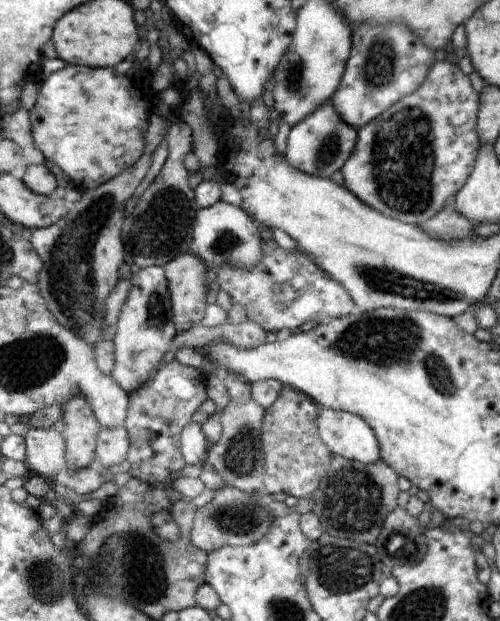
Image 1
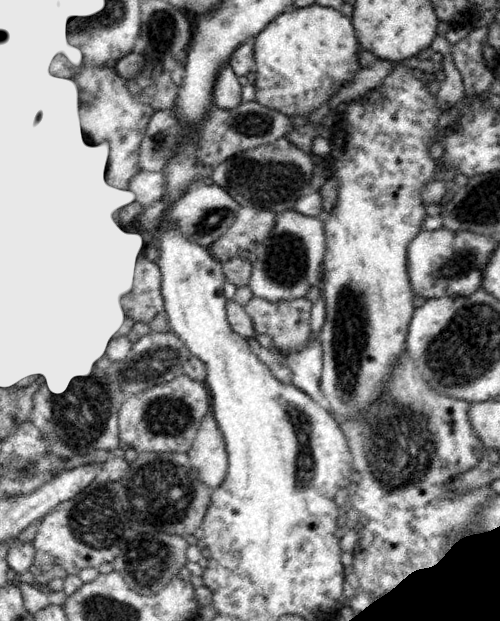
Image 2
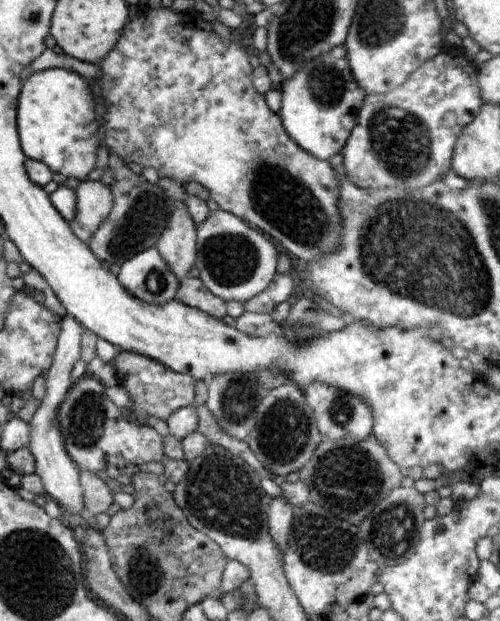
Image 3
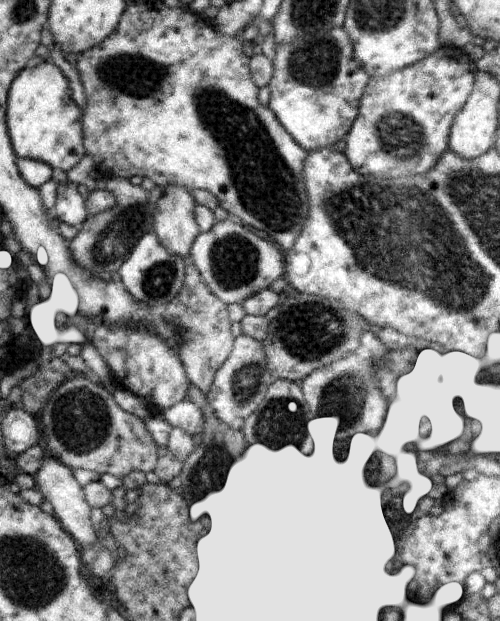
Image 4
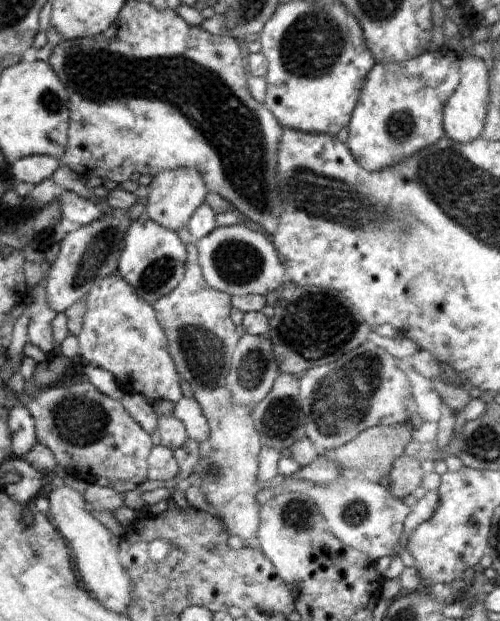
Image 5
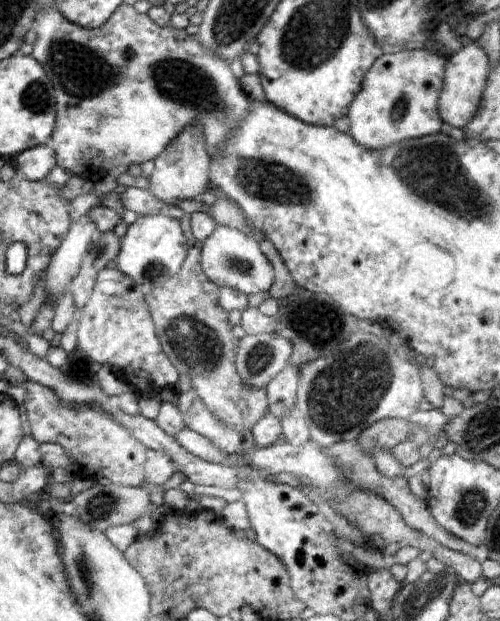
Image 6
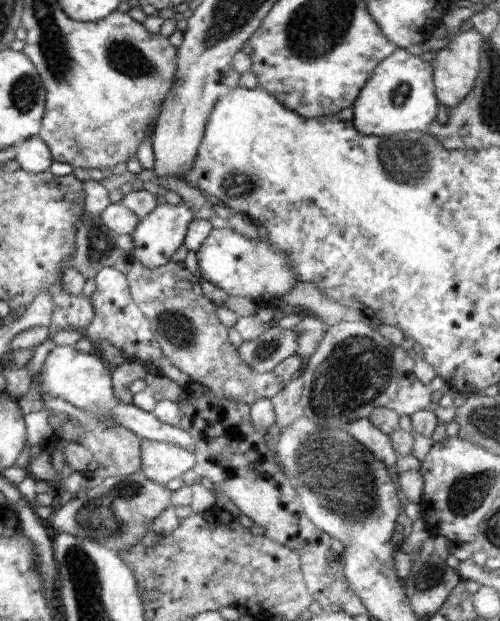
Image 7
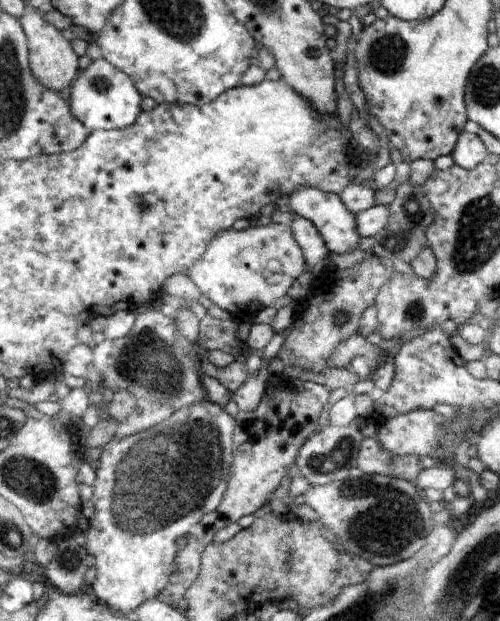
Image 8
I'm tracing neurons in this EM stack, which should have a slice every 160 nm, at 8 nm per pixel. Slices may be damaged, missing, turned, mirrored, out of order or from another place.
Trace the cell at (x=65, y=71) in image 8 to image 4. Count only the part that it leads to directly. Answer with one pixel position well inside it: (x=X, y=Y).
(x=475, y=131)

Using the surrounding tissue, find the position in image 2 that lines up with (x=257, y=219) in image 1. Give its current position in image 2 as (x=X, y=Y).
(x=329, y=264)

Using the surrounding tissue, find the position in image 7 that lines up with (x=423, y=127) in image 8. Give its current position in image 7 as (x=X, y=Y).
(x=76, y=127)

